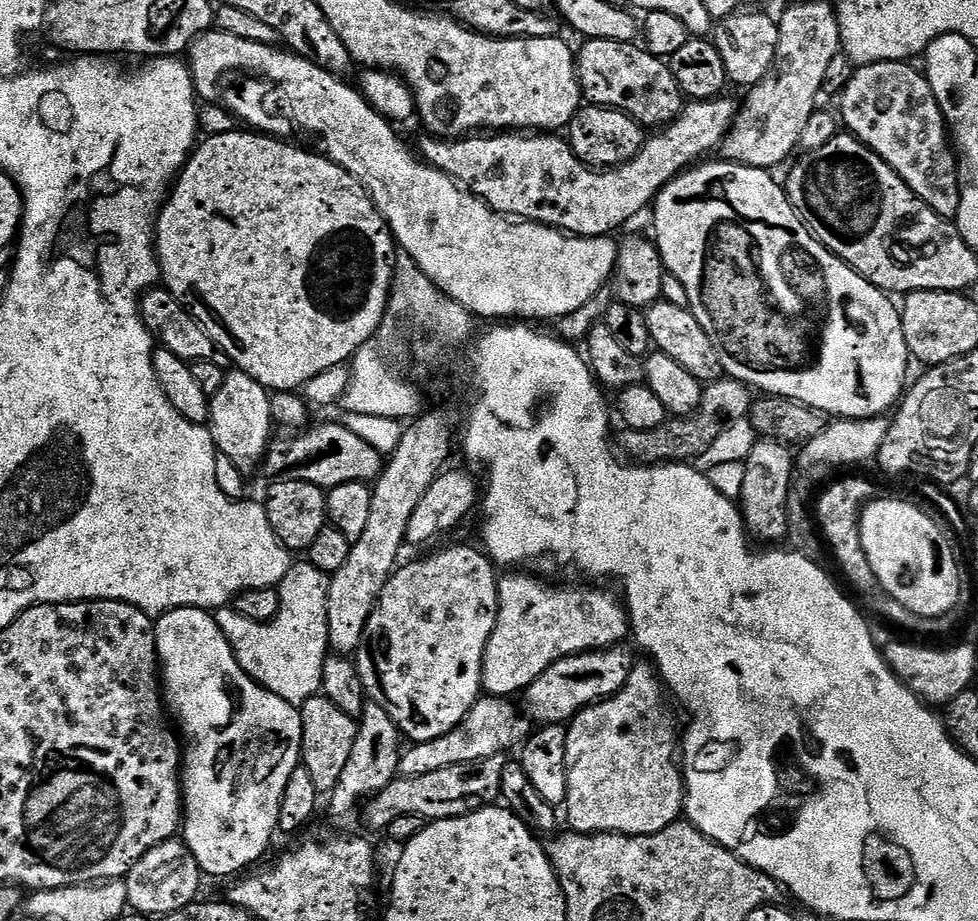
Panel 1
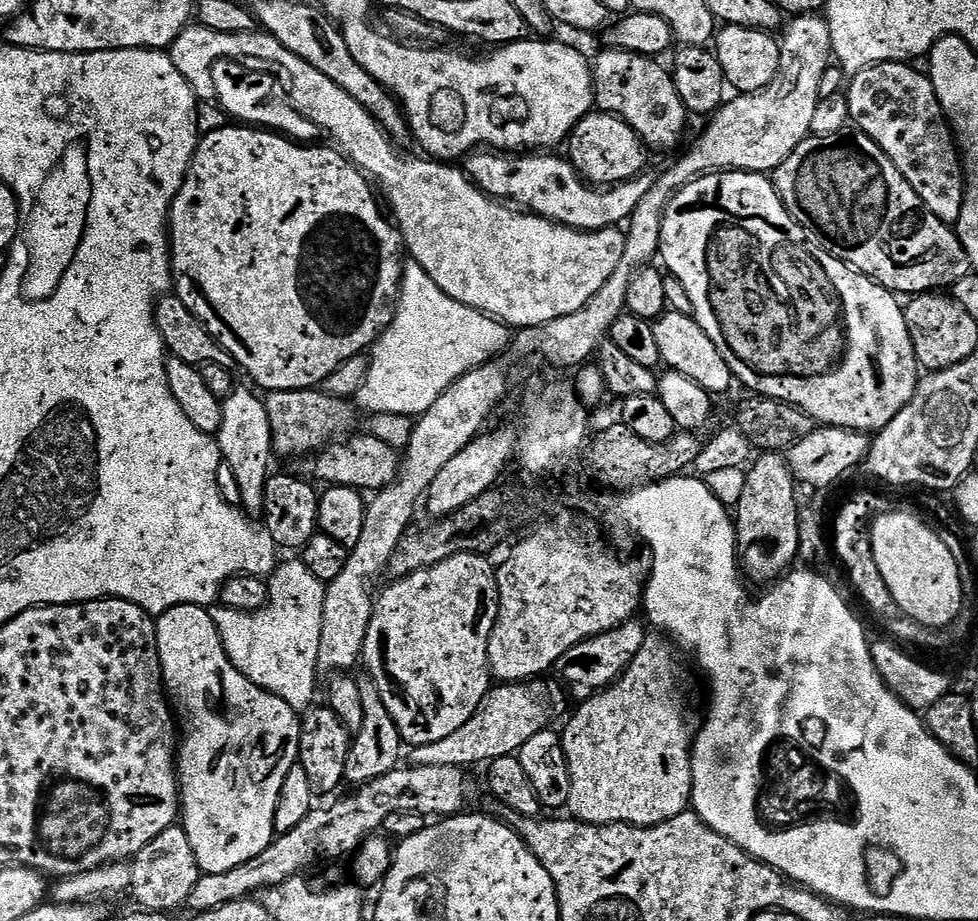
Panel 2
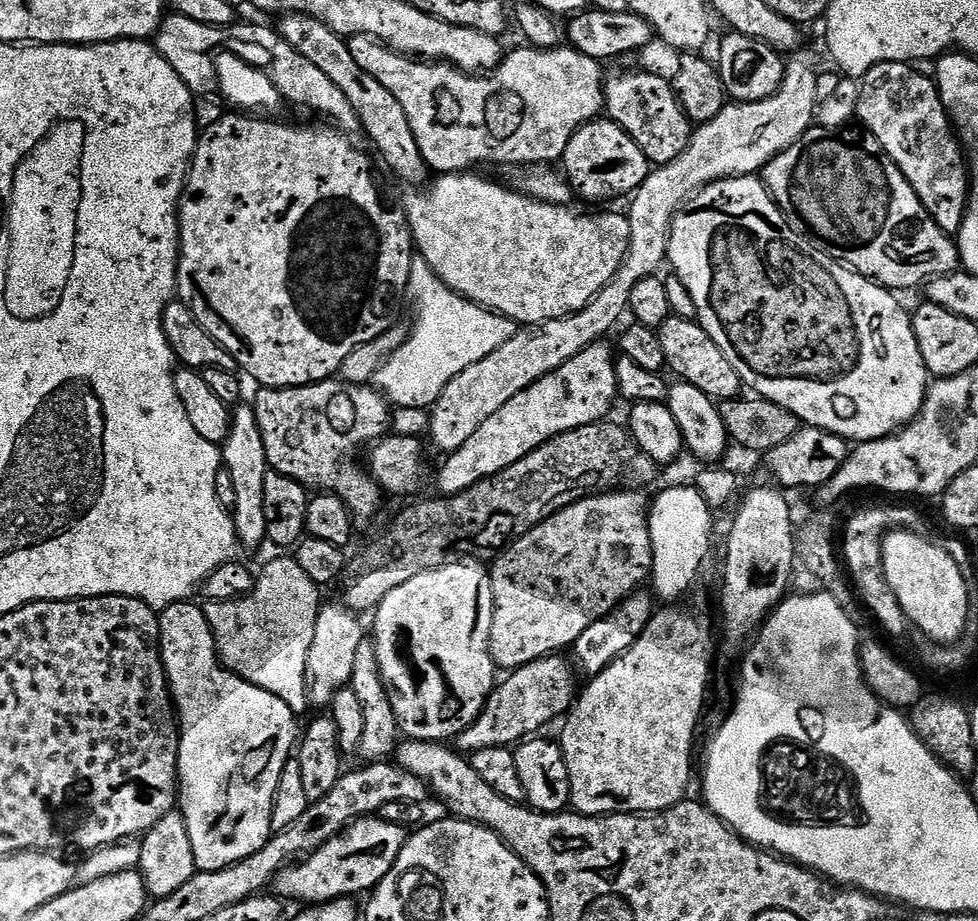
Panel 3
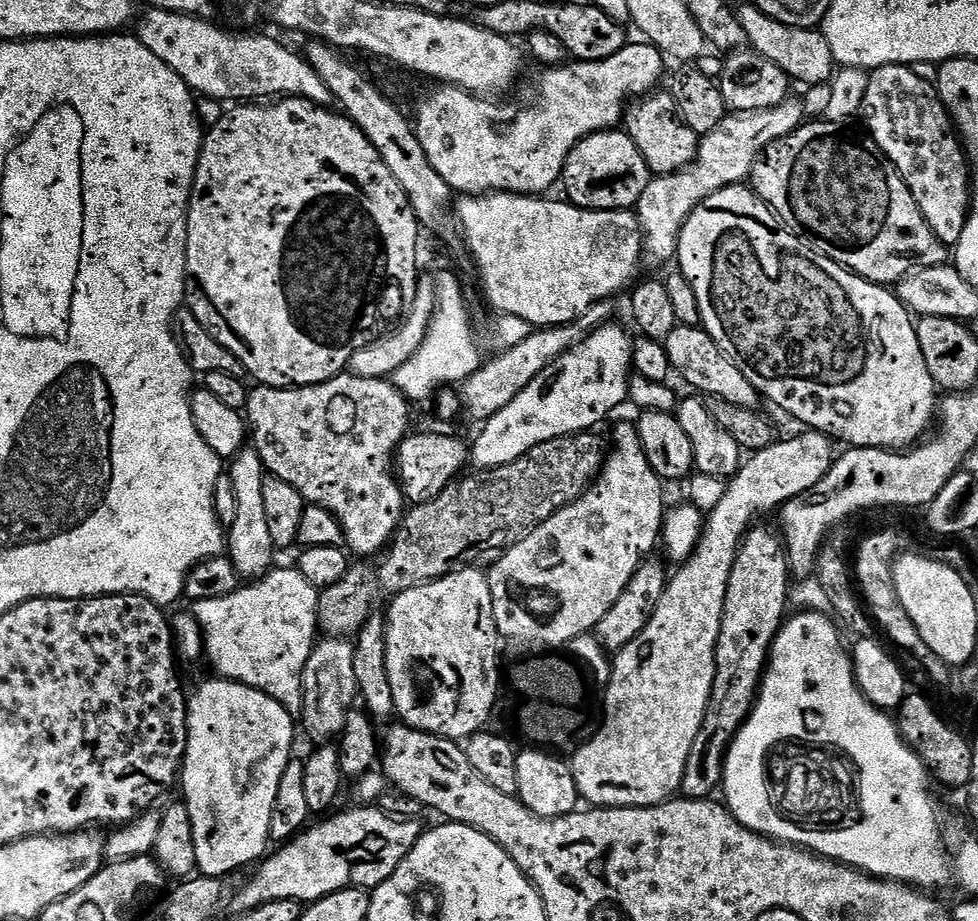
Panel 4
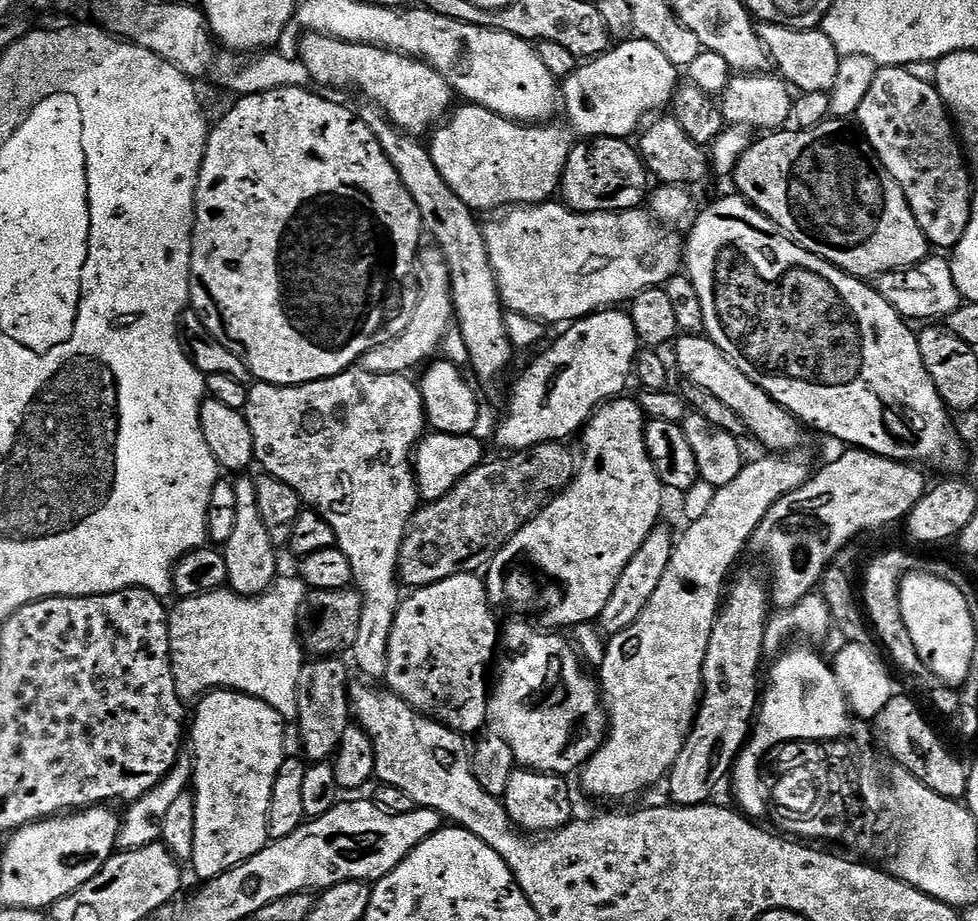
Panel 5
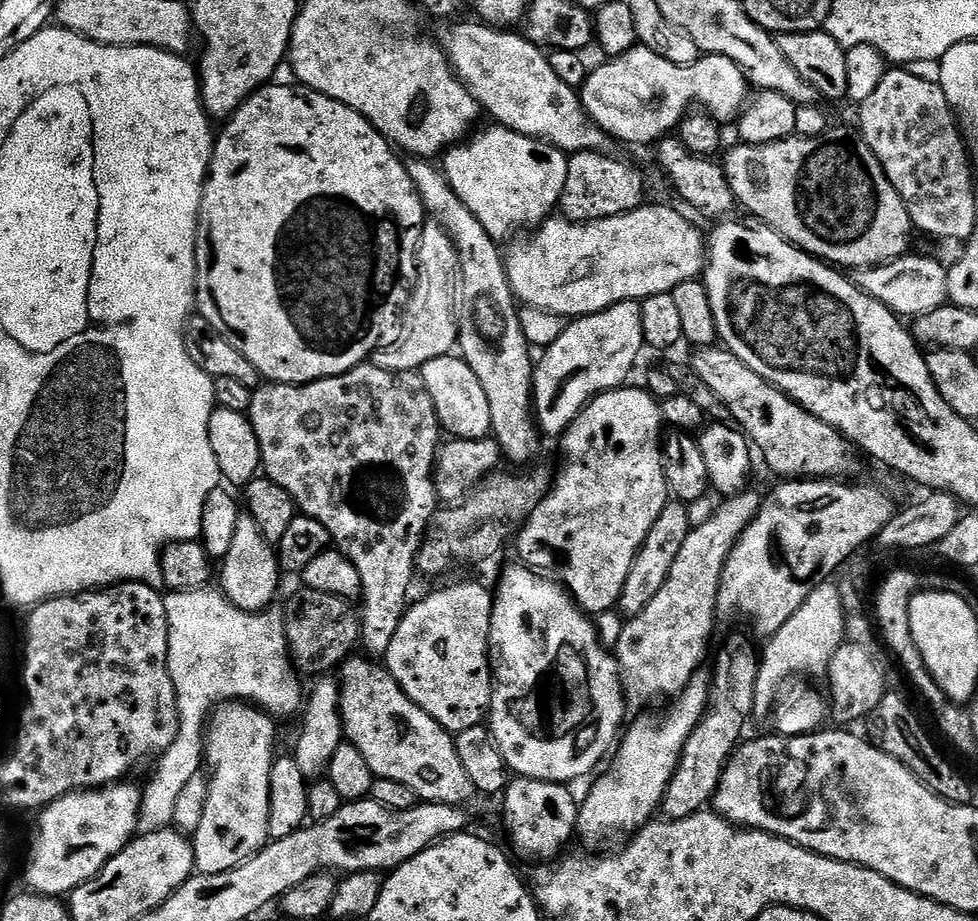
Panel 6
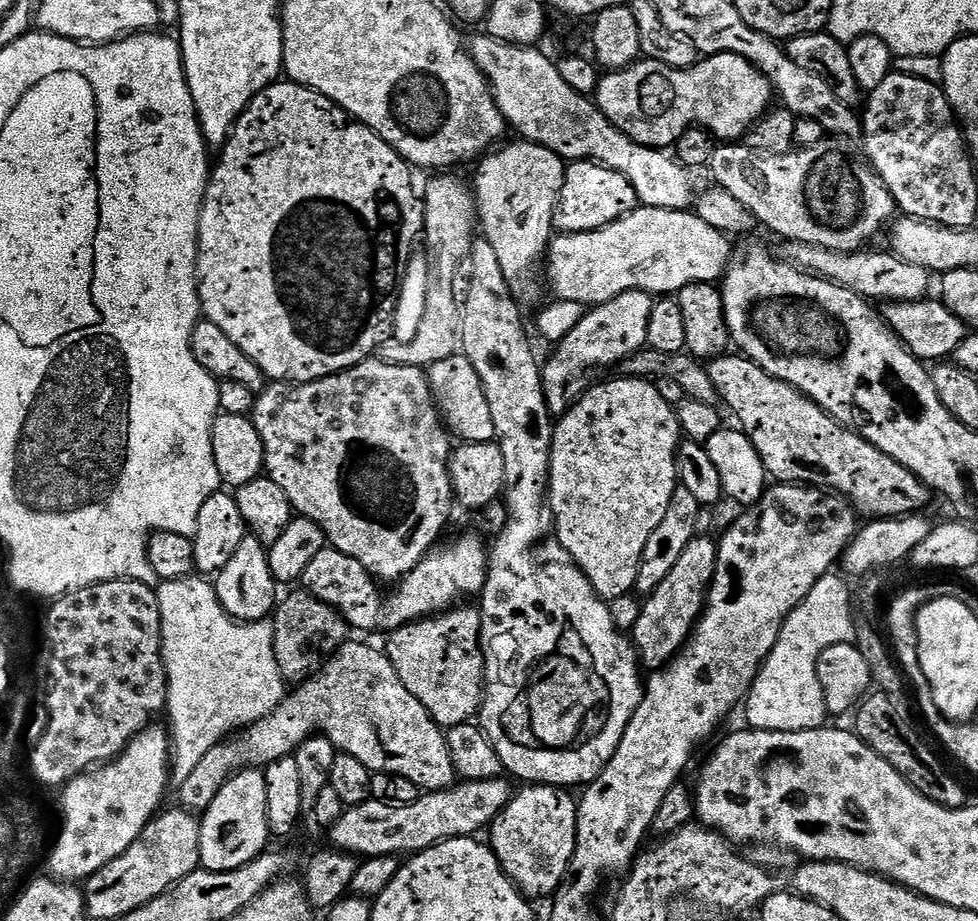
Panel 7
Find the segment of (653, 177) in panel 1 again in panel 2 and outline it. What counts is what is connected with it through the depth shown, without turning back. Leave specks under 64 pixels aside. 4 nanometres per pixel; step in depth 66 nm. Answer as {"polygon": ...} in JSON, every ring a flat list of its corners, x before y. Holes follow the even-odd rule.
{"polygon":[[476,150,463,161,462,168,468,179,493,200,511,202,517,209,533,216,583,232,615,228,631,220,634,210,638,210,638,202,646,198,653,182,651,175,641,174,621,184,593,186,581,177,571,160,563,155,552,155,556,154,505,154,500,150]]}

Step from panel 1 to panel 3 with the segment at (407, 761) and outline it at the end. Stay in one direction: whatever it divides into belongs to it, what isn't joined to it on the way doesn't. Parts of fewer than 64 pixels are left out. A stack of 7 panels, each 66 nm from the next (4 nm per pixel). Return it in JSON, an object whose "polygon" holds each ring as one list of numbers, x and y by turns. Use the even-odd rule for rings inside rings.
{"polygon":[[560,654,544,656,526,666,515,669,508,681,497,683,483,710,454,744,461,753,485,752,491,748,512,748,535,737,539,728,552,724,567,713,578,695,578,683,570,665]]}

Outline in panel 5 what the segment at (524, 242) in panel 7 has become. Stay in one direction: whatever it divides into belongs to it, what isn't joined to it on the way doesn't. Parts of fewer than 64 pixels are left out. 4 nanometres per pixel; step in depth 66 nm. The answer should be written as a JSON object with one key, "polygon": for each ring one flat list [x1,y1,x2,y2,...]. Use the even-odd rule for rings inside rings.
{"polygon":[[465,103,460,107,464,108,457,107,431,133,430,151,438,174,446,178,446,186,450,186,473,213,543,204,557,195,570,151,566,129,518,124,479,104]]}

